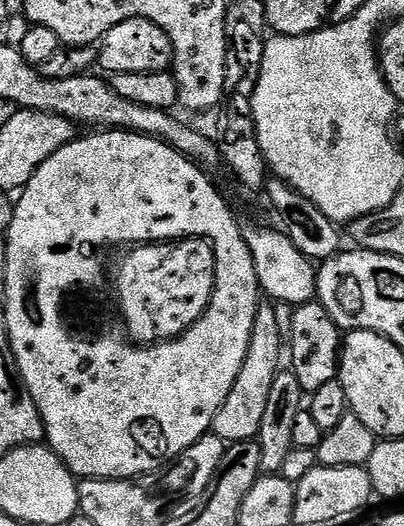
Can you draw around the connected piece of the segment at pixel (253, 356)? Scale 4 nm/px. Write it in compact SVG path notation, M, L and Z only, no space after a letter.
M269 304L257 307L243 368L239 368L239 376L235 376L235 384L231 384L231 392L227 392L227 400L223 400L223 408L219 408L213 421L211 432L227 444L252 442L256 439L259 424L263 424L263 411L267 409L267 399L271 397L271 384L275 384L275 376L283 366L283 322L282 319L281 322L277 319L272 305L265 305Z

